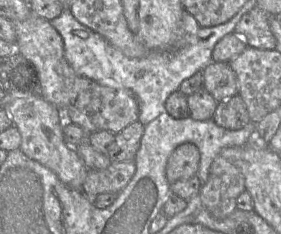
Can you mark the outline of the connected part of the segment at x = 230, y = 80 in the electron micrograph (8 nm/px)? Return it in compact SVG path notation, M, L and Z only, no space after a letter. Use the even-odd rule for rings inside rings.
M211 61L202 72L203 87L218 102L238 94L236 74L228 63Z

